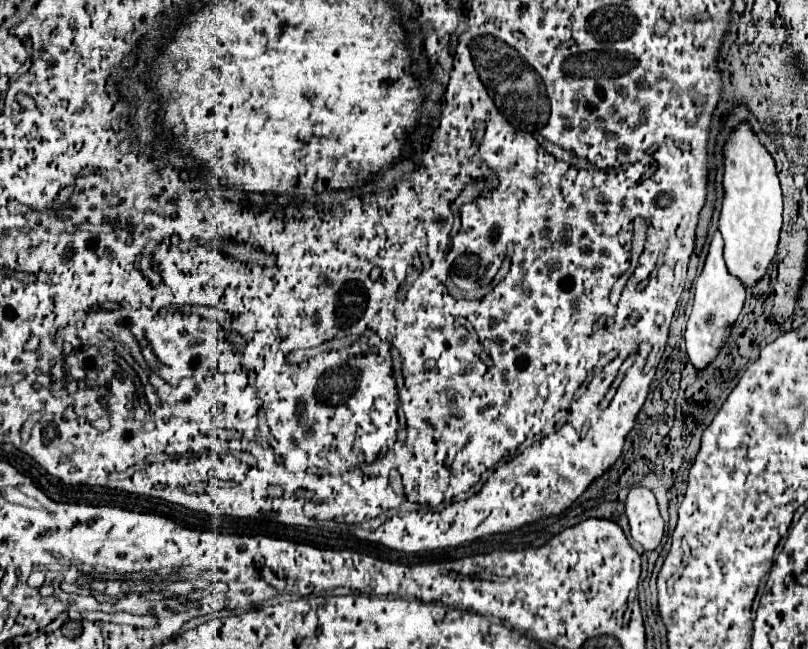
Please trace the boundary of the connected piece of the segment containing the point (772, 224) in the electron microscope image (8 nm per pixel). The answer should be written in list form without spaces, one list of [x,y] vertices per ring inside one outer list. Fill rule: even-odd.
[[[740,122],[730,130],[724,146],[724,200],[720,210],[720,232],[724,236],[724,260],[730,274],[752,286],[764,276],[770,260],[776,254],[778,234],[782,226],[782,190],[776,174],[776,164],[770,152],[748,122]]]

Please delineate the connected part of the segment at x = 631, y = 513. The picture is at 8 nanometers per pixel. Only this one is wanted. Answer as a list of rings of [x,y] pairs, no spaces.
[[[632,488],[626,498],[626,518],[630,522],[630,532],[644,550],[658,548],[664,534],[664,520],[658,512],[654,494],[648,488]]]

